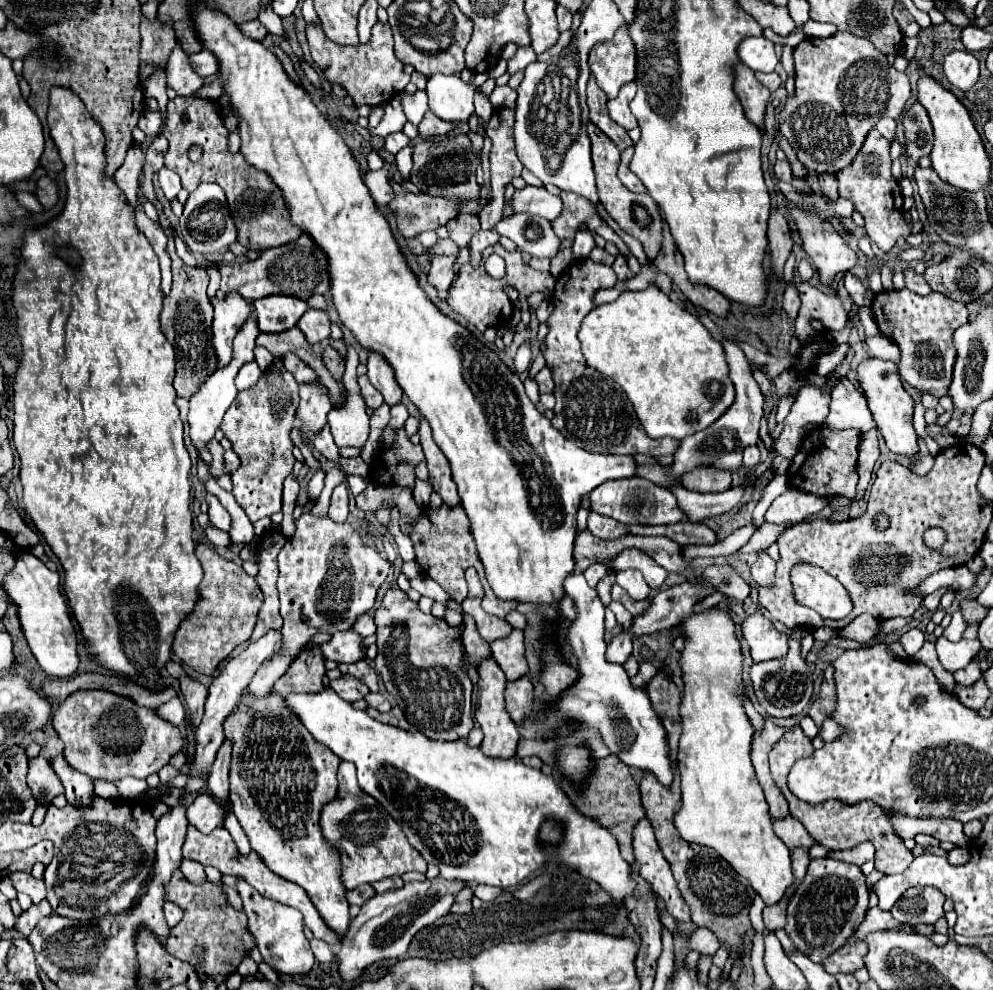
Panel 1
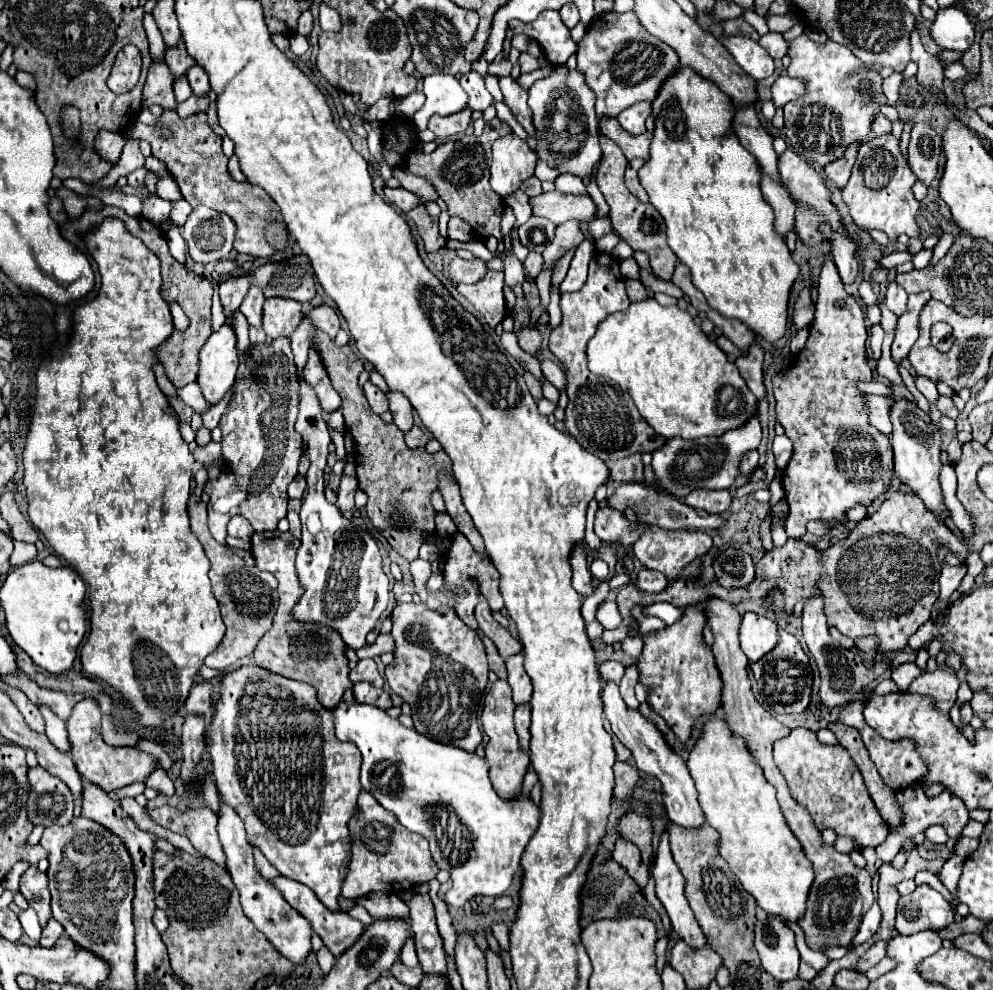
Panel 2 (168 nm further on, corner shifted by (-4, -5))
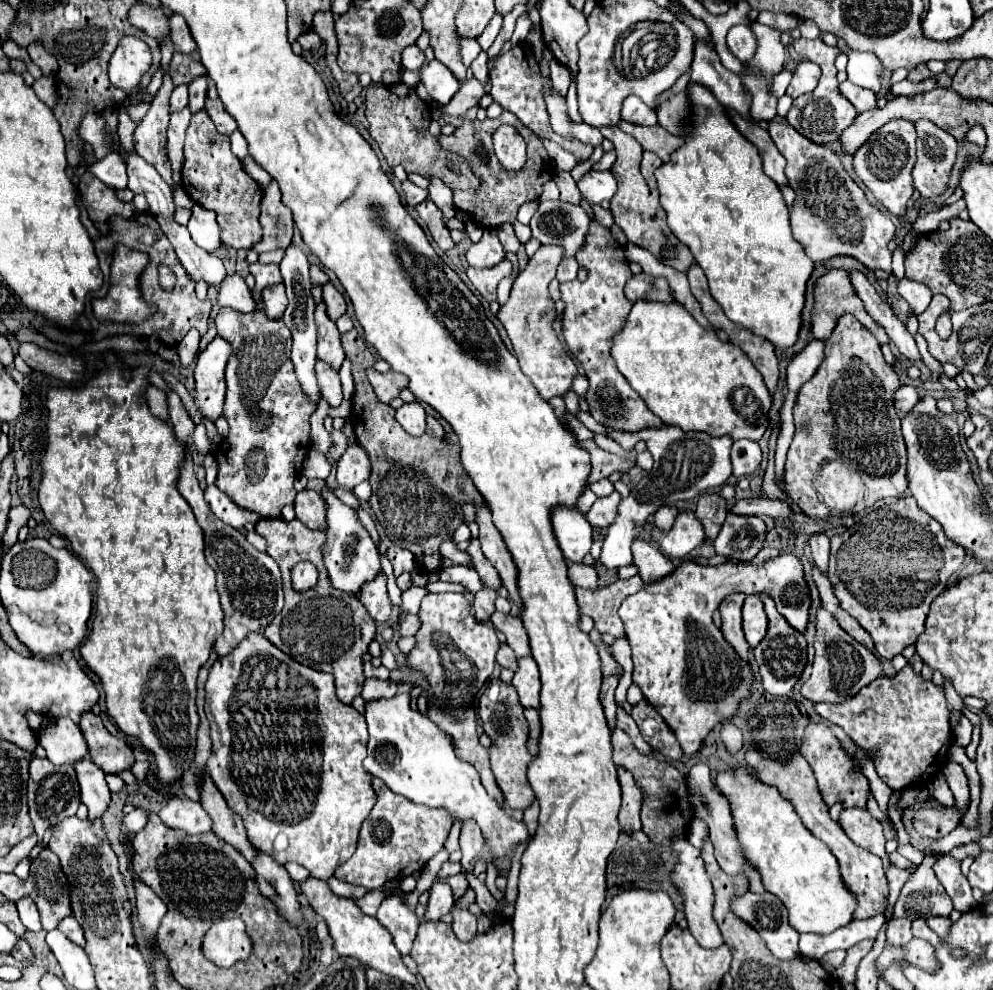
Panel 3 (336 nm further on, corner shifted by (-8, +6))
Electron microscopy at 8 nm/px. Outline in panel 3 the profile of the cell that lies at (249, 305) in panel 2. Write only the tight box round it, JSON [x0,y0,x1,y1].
[250,263,282,297]

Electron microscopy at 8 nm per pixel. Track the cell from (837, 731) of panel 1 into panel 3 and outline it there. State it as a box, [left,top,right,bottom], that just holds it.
[814,665,952,789]

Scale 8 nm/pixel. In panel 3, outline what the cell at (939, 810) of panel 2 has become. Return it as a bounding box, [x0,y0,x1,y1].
[954,717,972,747]

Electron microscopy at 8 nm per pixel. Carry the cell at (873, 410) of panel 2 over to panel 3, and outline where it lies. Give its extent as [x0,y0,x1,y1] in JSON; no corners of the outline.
[896,385,920,415]

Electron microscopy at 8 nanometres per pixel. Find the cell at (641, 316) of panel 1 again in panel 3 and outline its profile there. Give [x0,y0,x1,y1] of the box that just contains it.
[612,303,772,441]

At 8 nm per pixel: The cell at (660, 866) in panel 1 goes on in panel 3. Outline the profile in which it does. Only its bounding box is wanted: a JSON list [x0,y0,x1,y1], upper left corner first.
[672,837,724,949]

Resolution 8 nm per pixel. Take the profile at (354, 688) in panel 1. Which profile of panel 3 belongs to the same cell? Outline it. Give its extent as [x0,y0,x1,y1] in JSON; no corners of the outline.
[362,679,396,701]

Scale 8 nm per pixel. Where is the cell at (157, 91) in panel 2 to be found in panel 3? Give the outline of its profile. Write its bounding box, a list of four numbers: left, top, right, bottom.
[134,75,180,187]

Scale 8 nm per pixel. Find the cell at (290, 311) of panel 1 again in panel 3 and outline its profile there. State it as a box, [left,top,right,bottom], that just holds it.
[262,283,288,319]

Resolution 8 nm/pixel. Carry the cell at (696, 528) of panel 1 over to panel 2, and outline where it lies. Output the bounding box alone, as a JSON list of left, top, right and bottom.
[594,506,646,548]

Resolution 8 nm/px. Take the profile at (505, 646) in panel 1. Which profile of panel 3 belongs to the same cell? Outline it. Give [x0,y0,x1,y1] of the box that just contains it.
[512,657,540,709]

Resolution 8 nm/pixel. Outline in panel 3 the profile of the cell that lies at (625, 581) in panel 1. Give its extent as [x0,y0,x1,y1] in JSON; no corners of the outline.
[632,539,676,583]

